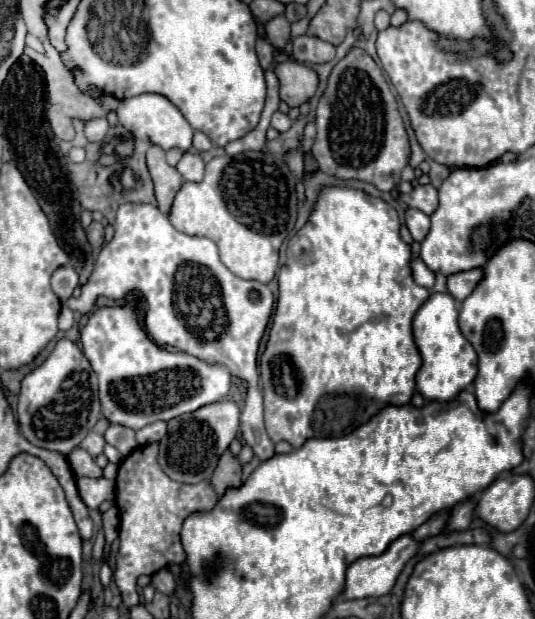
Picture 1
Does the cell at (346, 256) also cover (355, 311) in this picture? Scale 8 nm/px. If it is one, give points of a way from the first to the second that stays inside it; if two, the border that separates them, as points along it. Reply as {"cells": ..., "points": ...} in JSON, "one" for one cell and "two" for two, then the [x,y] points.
{"cells":"one","points":[[339,287]]}

